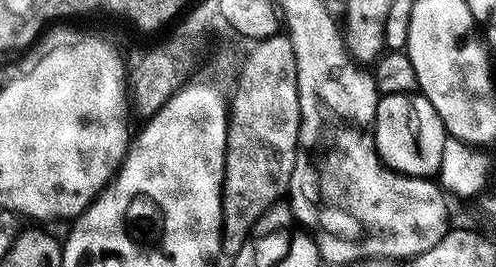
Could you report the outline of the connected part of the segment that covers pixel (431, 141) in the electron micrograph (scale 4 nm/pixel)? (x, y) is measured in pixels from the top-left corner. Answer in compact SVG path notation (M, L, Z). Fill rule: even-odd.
M423 93L381 96L376 108L374 136L376 153L389 169L406 177L432 179L439 174L446 134L438 111L434 111L430 99L426 99Z

